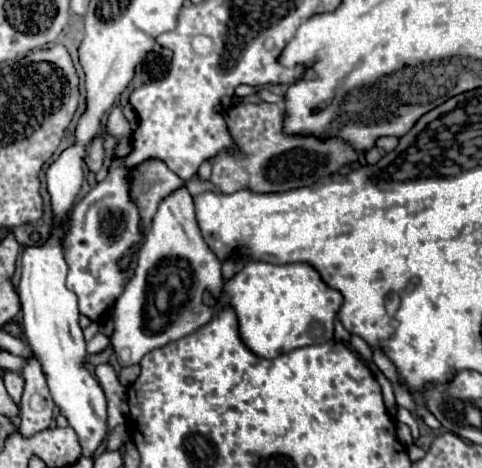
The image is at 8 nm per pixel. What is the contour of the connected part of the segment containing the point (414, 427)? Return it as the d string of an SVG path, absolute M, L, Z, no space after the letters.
M397 405L396 409L397 409L397 421L405 423L406 425L409 426L412 433L412 437L414 441L416 441L420 436L420 432L415 415L413 415L413 413L411 413L409 410L402 407L398 407Z

